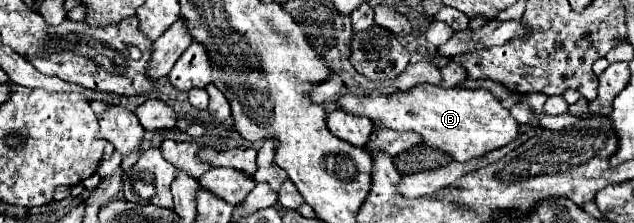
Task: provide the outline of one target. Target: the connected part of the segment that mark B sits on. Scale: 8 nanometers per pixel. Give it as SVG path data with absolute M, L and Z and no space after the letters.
M421 83L409 91L399 91L389 97L379 93L369 97L345 93L339 99L339 105L349 113L361 113L369 117L383 129L417 131L423 135L429 147L441 149L461 163L483 157L485 153L501 149L503 145L509 145L521 137L515 117L485 89L441 89L431 83Z

